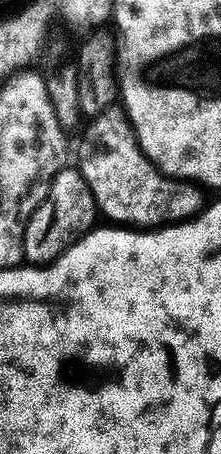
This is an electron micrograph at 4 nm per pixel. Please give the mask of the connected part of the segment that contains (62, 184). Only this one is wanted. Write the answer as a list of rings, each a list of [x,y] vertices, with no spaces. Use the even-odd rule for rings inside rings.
[[[65,166],[51,179],[47,196],[27,220],[23,235],[23,258],[28,265],[52,264],[65,249],[96,227],[97,209],[89,190],[89,182],[79,173],[78,167]]]

